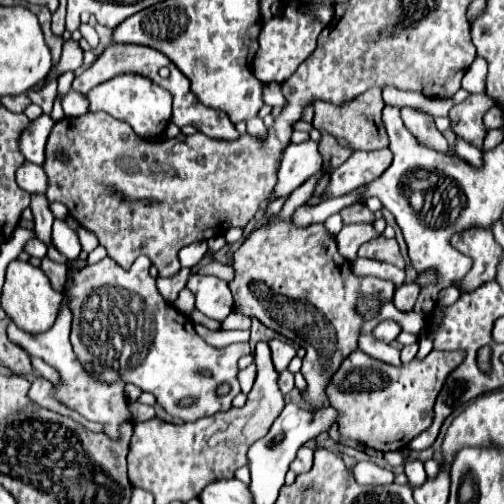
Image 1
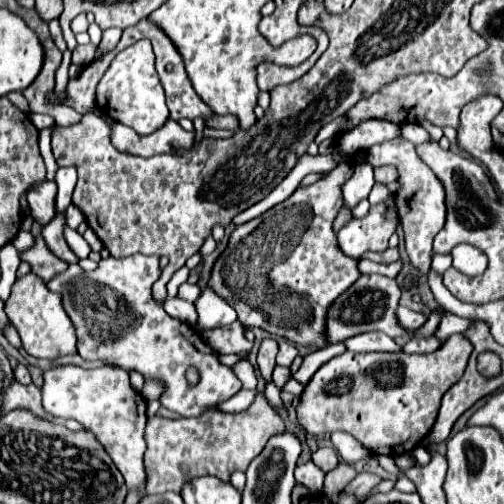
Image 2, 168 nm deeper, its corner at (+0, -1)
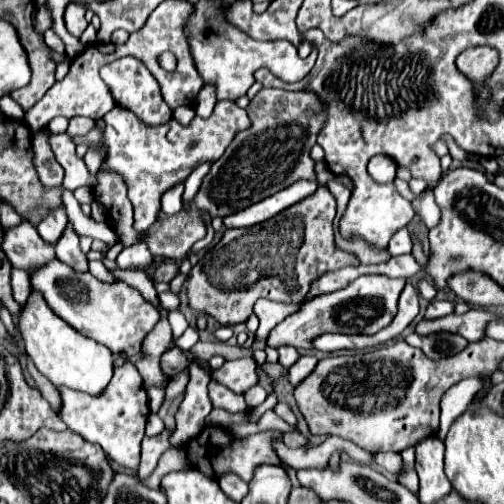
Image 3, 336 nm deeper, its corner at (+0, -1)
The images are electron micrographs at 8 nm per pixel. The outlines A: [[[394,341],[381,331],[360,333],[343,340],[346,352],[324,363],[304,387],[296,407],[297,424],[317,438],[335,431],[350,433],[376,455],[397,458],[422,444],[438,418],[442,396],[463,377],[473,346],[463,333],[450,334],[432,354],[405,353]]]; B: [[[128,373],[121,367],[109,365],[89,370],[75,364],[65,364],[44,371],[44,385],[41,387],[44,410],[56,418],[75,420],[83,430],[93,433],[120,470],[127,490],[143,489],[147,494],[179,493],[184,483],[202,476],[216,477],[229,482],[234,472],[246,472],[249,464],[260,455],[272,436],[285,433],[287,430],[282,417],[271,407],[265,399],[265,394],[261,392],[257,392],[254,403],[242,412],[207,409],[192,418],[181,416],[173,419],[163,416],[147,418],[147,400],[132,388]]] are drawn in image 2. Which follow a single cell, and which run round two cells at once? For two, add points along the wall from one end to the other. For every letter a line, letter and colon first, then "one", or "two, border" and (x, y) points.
A: two, border (401, 349), (396, 351), (368, 352), (346, 350)
B: two, border (147, 418), (143, 435), (145, 450), (142, 456), (142, 464), (146, 475), (143, 489)

